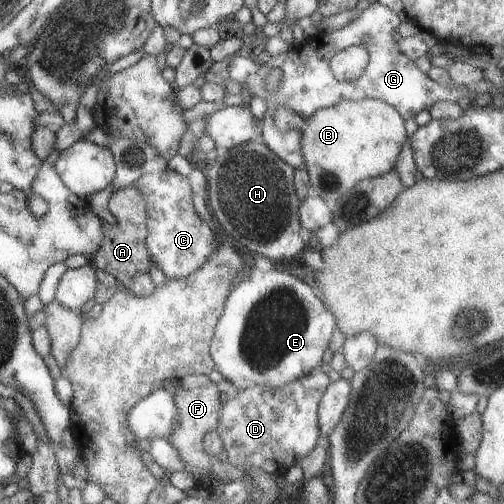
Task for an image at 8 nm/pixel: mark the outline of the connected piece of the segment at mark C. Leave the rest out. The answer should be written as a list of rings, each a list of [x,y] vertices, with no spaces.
[[[169,169],[141,176],[130,184],[145,204],[145,248],[150,262],[157,264],[166,278],[181,278],[197,270],[217,248],[222,235],[197,216],[191,202],[187,179]]]

